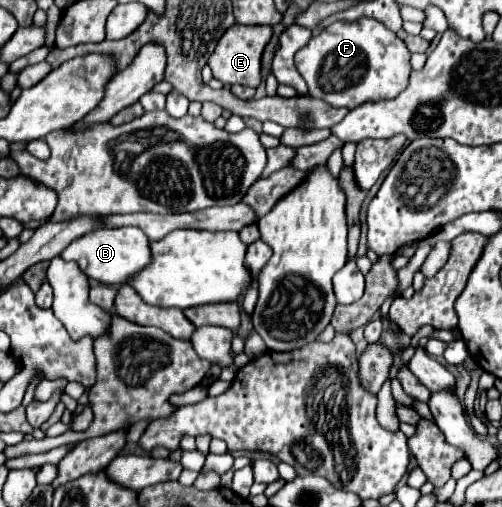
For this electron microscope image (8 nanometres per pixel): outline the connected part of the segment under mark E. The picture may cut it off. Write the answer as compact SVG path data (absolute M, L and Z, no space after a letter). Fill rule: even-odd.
M234 24L224 32L220 42L216 44L214 54L208 60L208 66L212 68L214 78L220 82L232 86L232 84L242 84L242 86L252 86L256 88L262 82L262 52L266 44L272 38L272 28L268 26L240 26Z

